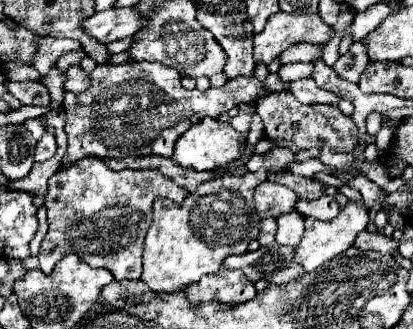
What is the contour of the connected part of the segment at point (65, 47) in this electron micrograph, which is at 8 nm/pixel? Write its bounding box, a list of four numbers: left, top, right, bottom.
[33,37,79,75]

